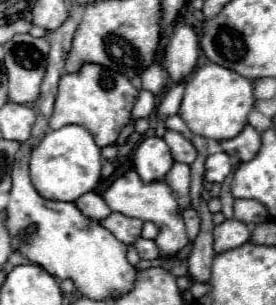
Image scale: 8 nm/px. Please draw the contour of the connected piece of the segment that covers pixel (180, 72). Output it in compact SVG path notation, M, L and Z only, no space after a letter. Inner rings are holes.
M179 25L165 49L165 67L171 81L183 81L195 67L199 57L199 37L189 25Z

